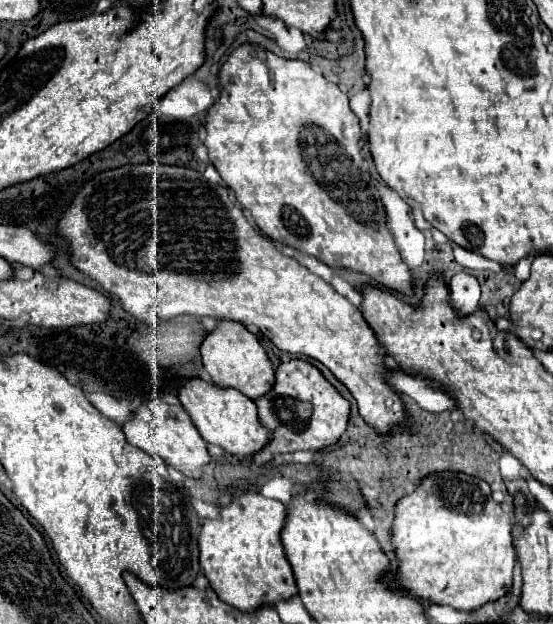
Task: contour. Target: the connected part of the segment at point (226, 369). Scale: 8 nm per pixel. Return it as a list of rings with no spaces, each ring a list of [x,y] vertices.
[[[224,320],[218,330],[210,332],[206,336],[206,340],[200,346],[200,354],[202,354],[204,368],[216,386],[236,388],[250,400],[256,400],[272,390],[272,384],[276,380],[272,362],[268,360],[258,338],[254,334],[250,334],[240,322]]]

